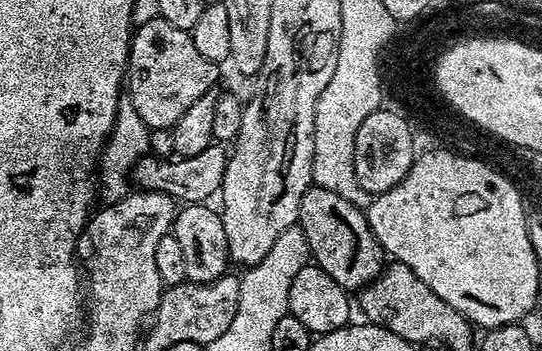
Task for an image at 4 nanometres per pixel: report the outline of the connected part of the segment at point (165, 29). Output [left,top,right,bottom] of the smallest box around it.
[128,18,219,130]

